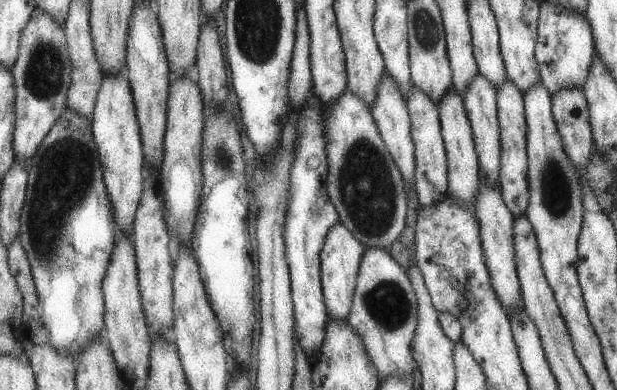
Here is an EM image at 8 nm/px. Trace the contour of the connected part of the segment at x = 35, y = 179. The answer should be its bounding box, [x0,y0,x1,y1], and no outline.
[20,109,119,356]

